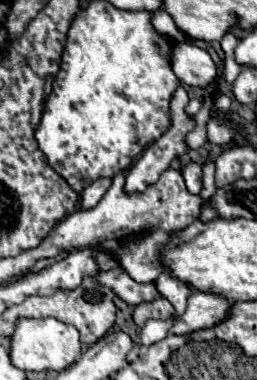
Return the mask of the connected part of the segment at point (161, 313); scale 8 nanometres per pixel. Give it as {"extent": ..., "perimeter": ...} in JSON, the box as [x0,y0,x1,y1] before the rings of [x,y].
{"extent":[133,299,175,327],"perimeter":[[[155,299],[151,303],[141,303],[135,307],[133,321],[137,327],[143,327],[147,319],[169,319],[175,313],[173,305],[167,299]]]}

